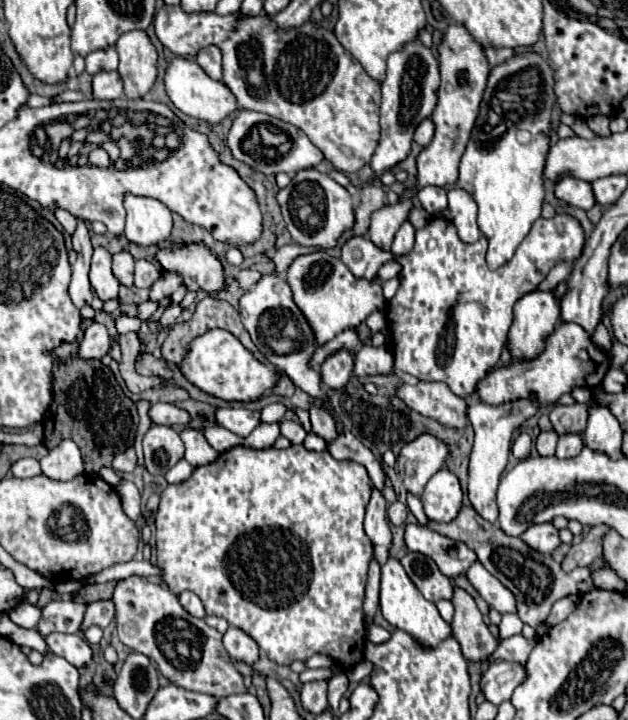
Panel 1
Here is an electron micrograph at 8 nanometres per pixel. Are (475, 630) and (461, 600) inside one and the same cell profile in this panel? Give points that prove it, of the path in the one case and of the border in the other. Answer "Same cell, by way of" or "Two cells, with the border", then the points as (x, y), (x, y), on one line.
Same cell, by way of (471, 615)

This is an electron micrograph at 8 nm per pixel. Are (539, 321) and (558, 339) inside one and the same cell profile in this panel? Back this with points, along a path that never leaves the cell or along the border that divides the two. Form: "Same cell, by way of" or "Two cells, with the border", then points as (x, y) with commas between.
Two cells, with the border (512, 359), (533, 359), (541, 354), (546, 337), (556, 329), (557, 322), (560, 319)

